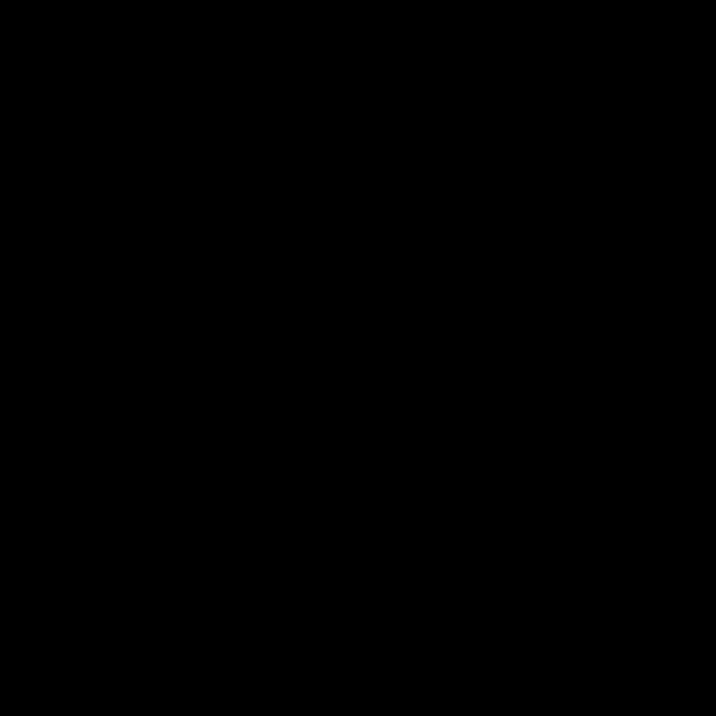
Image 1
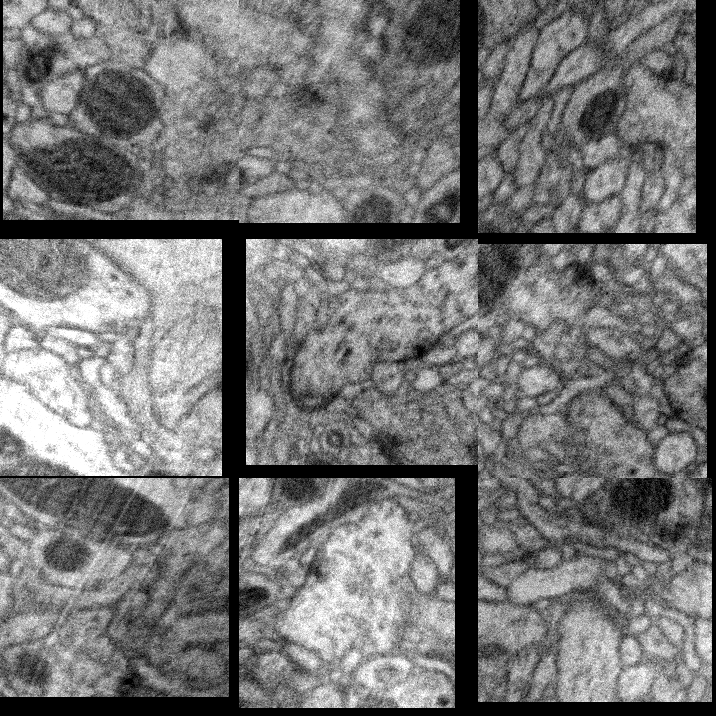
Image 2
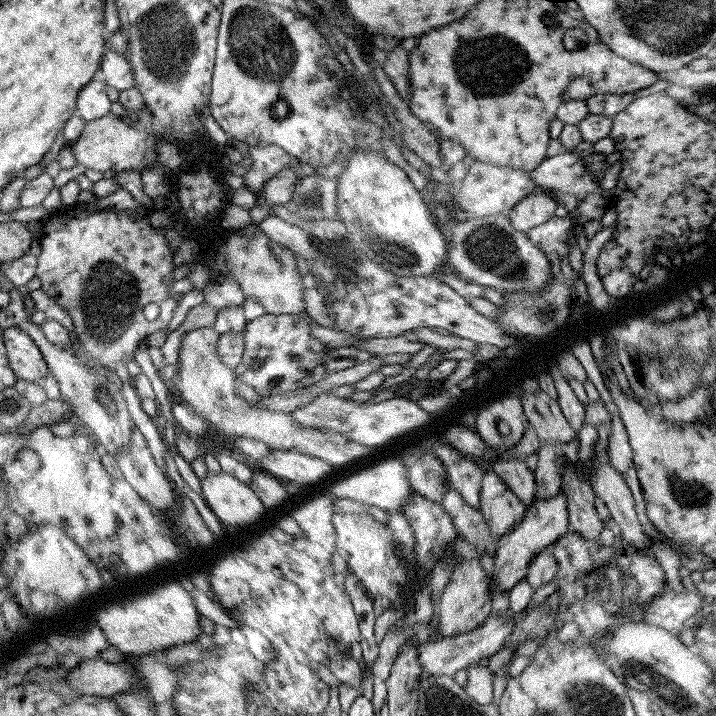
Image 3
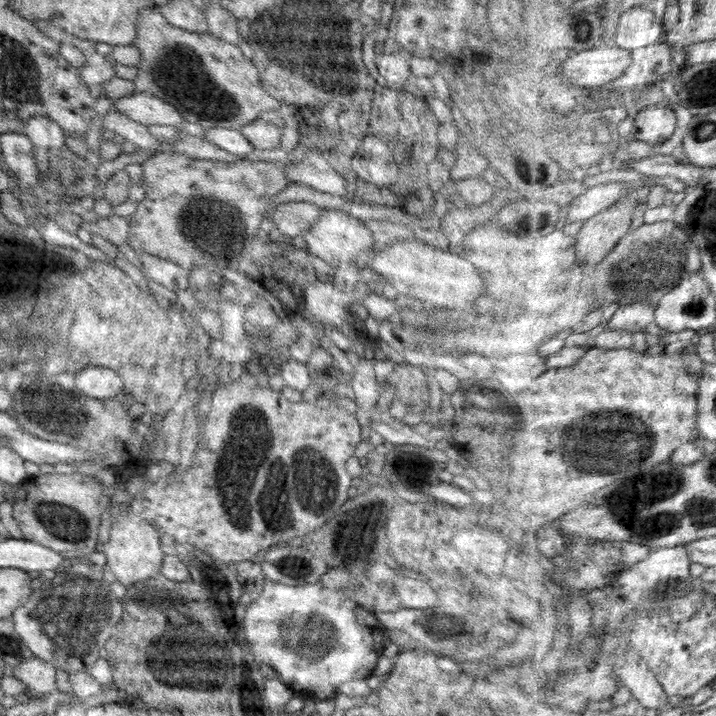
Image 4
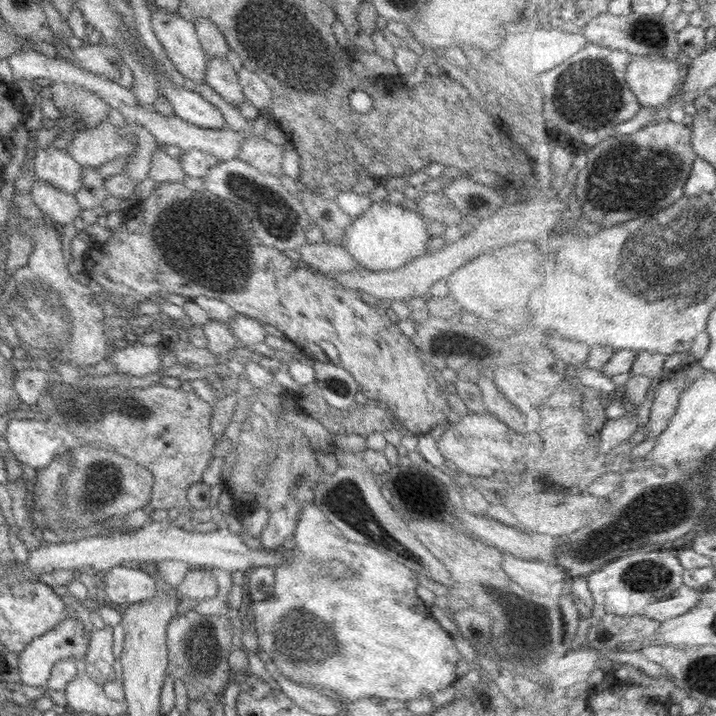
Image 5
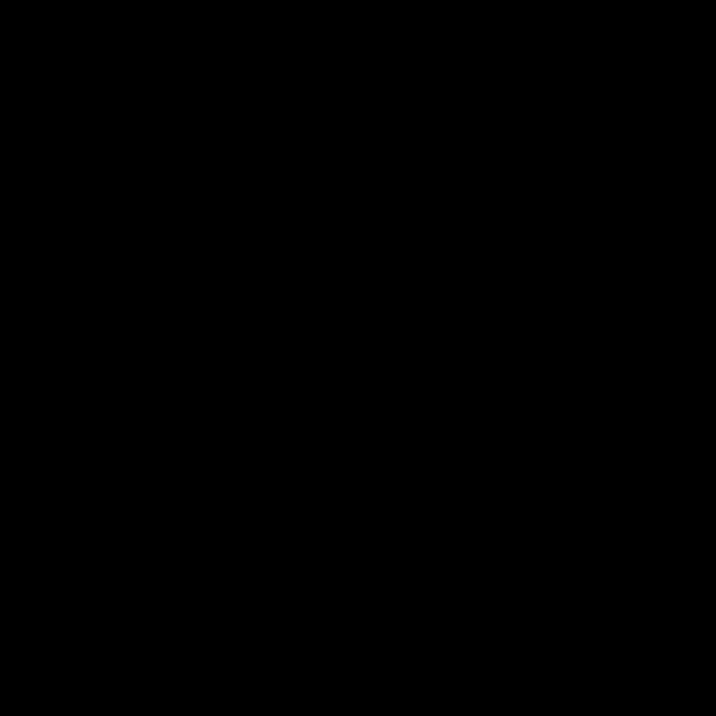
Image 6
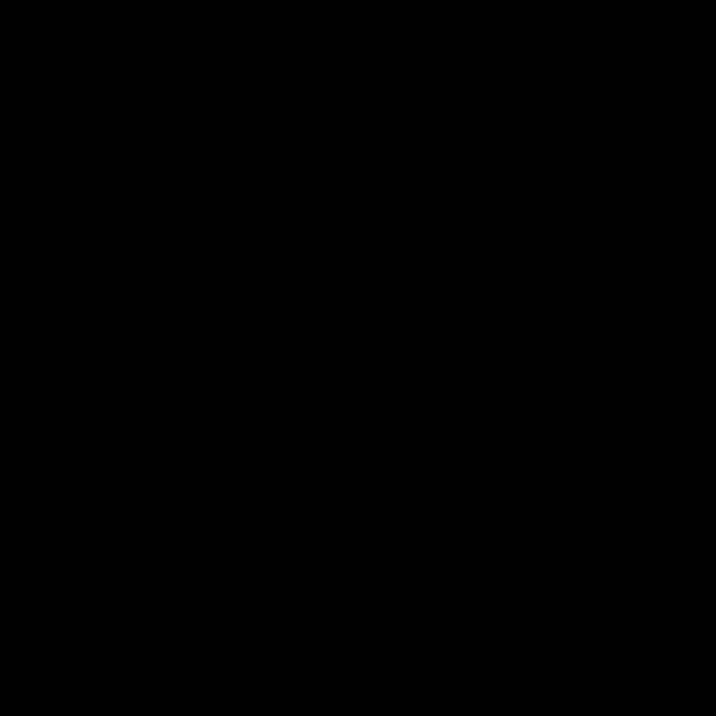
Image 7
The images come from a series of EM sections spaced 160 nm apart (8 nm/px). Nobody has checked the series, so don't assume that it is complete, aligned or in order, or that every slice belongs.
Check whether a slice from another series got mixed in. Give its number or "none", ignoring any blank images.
3

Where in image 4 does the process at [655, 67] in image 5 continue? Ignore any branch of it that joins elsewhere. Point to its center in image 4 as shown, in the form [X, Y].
[655, 123]

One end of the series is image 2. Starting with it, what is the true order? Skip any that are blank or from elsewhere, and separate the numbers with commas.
2, 5, 4

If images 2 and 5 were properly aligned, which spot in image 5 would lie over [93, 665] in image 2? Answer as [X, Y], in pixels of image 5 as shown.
[611, 679]

